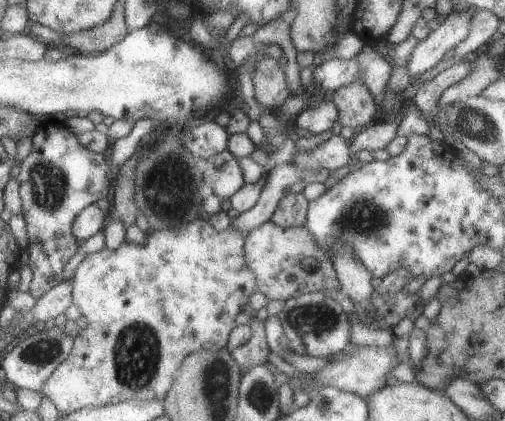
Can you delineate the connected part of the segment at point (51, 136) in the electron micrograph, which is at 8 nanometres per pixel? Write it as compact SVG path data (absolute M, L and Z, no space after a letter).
M65 122L42 124L33 137L34 153L26 158L19 175L30 236L30 266L35 278L30 293L38 300L64 281L68 262L78 254L75 223L90 206L110 196L111 166L103 153L89 150Z

